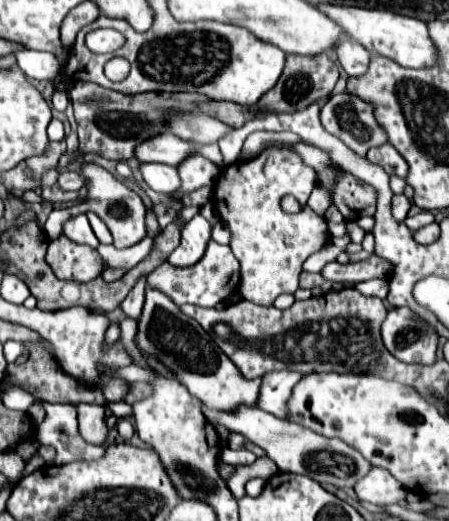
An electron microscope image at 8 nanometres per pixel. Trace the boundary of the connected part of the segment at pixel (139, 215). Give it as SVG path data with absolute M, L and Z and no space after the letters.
M85 165L83 167L83 177L87 177L87 183L89 183L89 197L87 197L87 201L66 209L56 209L49 214L51 221L49 219L46 220L44 231L50 240L62 235L63 223L67 219L71 219L71 217L75 217L79 213L85 213L85 211L93 211L105 221L105 225L109 227L109 231L111 231L111 235L115 239L113 247L117 247L117 249L131 247L131 245L139 243L143 237L147 237L147 225L145 225L147 209L145 209L145 205L143 205L143 201L139 199L137 193L133 193L127 185L123 185L109 171L105 171L103 167L97 167L97 165Z

